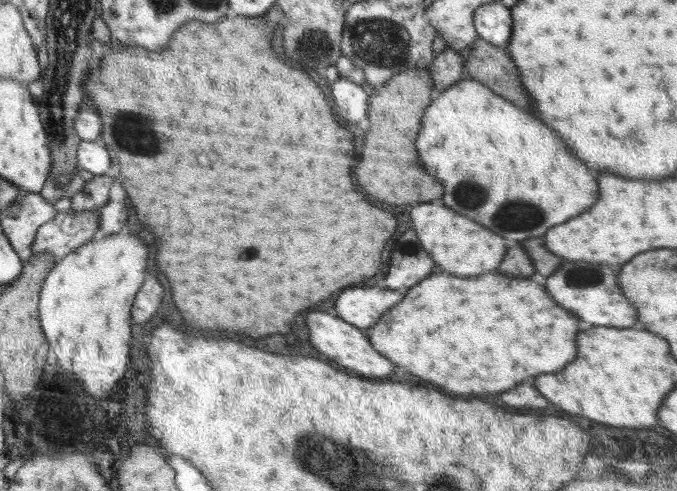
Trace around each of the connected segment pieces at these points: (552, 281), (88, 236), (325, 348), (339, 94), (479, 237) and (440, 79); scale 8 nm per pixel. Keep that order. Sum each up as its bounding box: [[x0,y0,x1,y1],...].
[[544,261,638,329],[32,209,99,260],[306,312,400,378],[330,77,369,126],[410,200,506,277],[427,47,464,95]]

